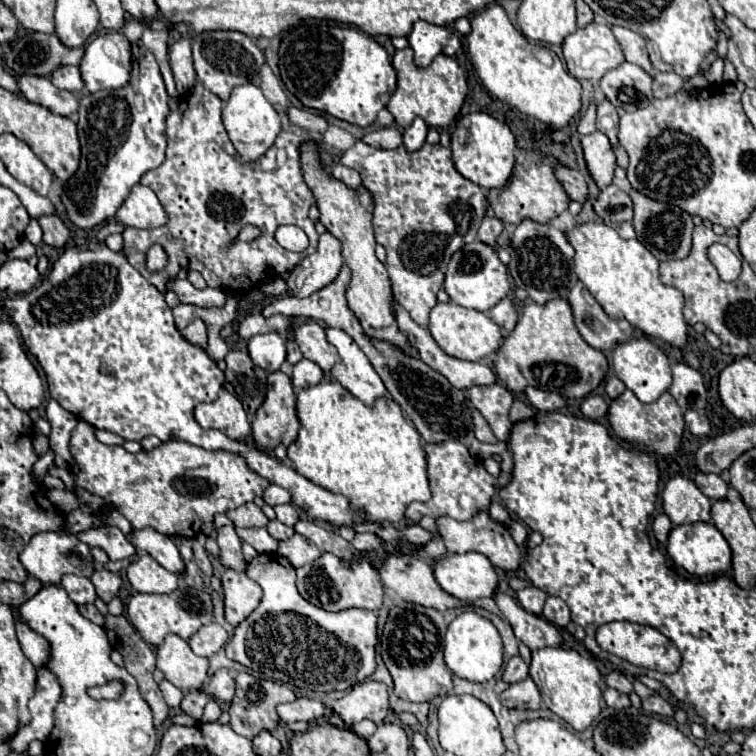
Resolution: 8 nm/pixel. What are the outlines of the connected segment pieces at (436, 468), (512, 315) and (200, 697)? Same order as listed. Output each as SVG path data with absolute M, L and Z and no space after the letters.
M443 442L443 444L427 444L427 476L431 484L433 498L429 502L413 502L405 510L405 518L411 522L419 522L423 516L439 518L449 516L455 520L469 520L491 502L497 486L497 478L493 478L481 462L469 456L467 448L459 442Z
M503 298L497 306L493 306L489 310L489 318L497 326L501 326L501 328L511 332L515 328L515 324L517 324L517 306L515 306L515 302L511 298Z
M193 690L193 692L189 692L189 694L183 698L181 708L183 708L183 712L189 714L191 718L201 720L201 716L203 716L203 708L205 708L207 702L209 702L209 696L207 696L205 692L201 692L201 690Z

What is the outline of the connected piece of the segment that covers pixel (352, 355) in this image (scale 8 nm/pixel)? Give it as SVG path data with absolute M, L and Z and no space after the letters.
M325 328L325 334L341 356L341 362L335 366L333 372L335 380L341 386L345 386L355 398L359 398L367 406L373 406L377 398L389 396L383 380L379 378L367 356L343 330Z

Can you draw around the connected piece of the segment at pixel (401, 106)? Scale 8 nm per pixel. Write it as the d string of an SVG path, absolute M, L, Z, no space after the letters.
M411 48L397 50L391 62L397 72L397 88L387 104L387 110L393 114L397 126L409 128L419 116L431 128L447 128L459 114L469 88L465 72L459 68L459 64L449 56L437 56L427 68L415 68Z

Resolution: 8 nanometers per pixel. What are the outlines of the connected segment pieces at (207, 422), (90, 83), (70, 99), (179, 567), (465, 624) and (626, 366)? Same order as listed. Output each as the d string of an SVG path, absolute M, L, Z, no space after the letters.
M221 388L215 402L203 402L195 408L195 418L203 428L215 428L233 440L245 440L251 434L251 424L239 400Z
M117 32L95 38L85 48L79 68L89 92L125 86L131 74L129 40Z
M21 74L15 76L17 86L21 90L21 94L35 104L41 104L45 108L49 108L55 114L61 116L71 116L77 112L77 98L67 92L57 88L55 84L51 84L51 80L47 76L31 76L31 74Z
M145 528L145 530L133 530L127 538L137 550L153 556L169 572L185 574L185 562L169 536L163 536L153 528Z
M473 610L461 612L447 628L445 636L445 664L447 668L469 682L489 682L503 666L503 644L497 628Z
M639 338L639 340L629 340L619 344L613 350L613 370L617 374L617 378L645 404L655 402L661 394L665 394L671 386L671 368L669 368L669 360L659 350L651 340L647 338Z

